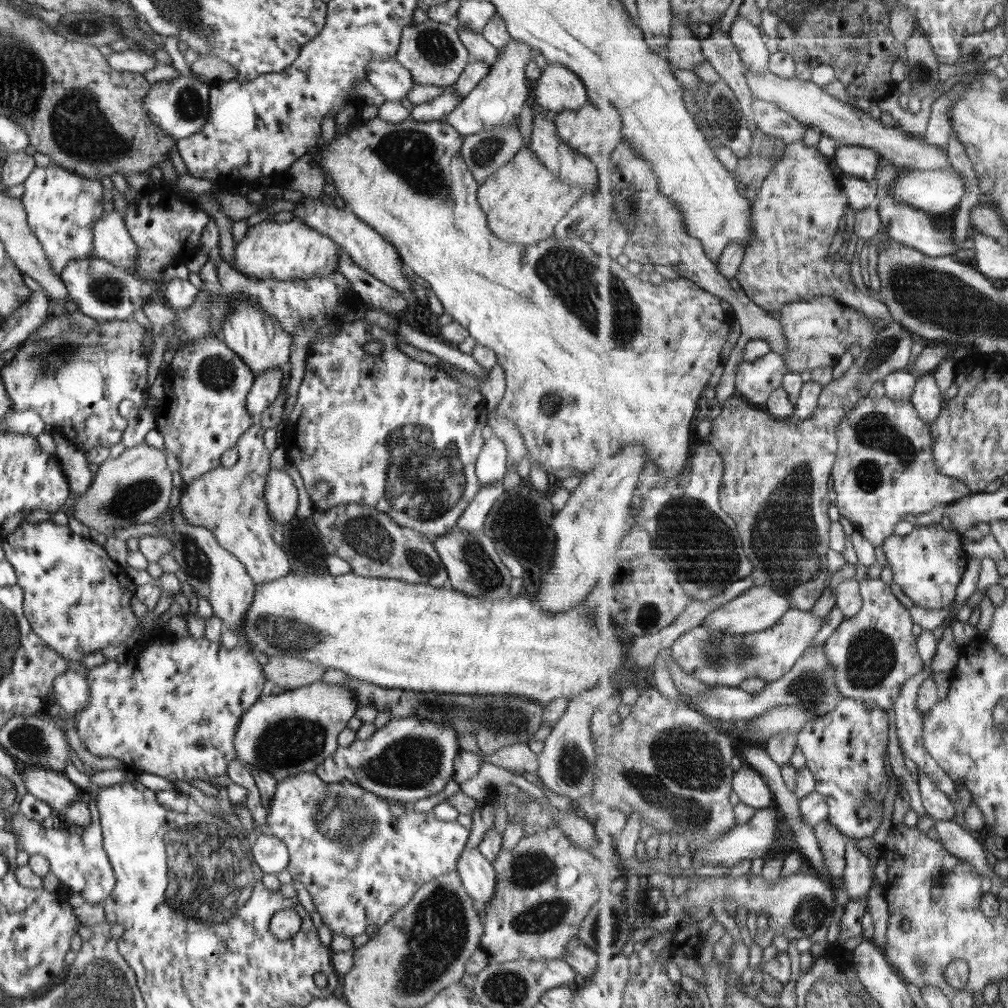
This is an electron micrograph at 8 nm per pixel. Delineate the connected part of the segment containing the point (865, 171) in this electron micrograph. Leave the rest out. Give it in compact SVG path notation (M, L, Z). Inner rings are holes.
M842 144L838 147L836 157L847 173L850 172L858 178L874 180L880 175L880 165L884 156L870 147Z

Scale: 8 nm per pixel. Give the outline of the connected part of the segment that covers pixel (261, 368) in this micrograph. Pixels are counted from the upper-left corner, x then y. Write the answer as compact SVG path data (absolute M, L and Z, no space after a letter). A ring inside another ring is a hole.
M236 293L228 315L224 315L222 321L222 334L224 335L224 343L236 355L242 357L242 361L252 369L254 376L264 373L268 369L285 368L290 358L293 346L293 336L287 334L280 321L264 312L264 309L252 301L248 295Z

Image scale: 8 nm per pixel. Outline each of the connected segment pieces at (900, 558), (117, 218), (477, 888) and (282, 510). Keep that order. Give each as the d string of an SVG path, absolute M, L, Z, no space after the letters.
M947 521L920 525L906 536L890 536L884 547L894 572L894 582L899 583L916 604L928 608L948 608L956 603L958 587L965 579L972 559L960 530Z
M116 209L102 212L91 232L94 256L119 268L135 268L138 251L126 229L123 214Z
M464 847L456 861L459 874L466 892L477 907L484 907L492 899L496 889L496 872L491 862L482 855L479 847Z
M270 468L264 500L268 504L268 514L274 518L276 525L284 526L294 518L298 507L298 490L286 471Z

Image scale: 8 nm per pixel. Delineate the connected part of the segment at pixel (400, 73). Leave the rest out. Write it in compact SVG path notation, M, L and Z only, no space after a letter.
M395 58L374 60L366 64L367 80L386 101L399 101L406 103L408 91L414 82L406 68Z

